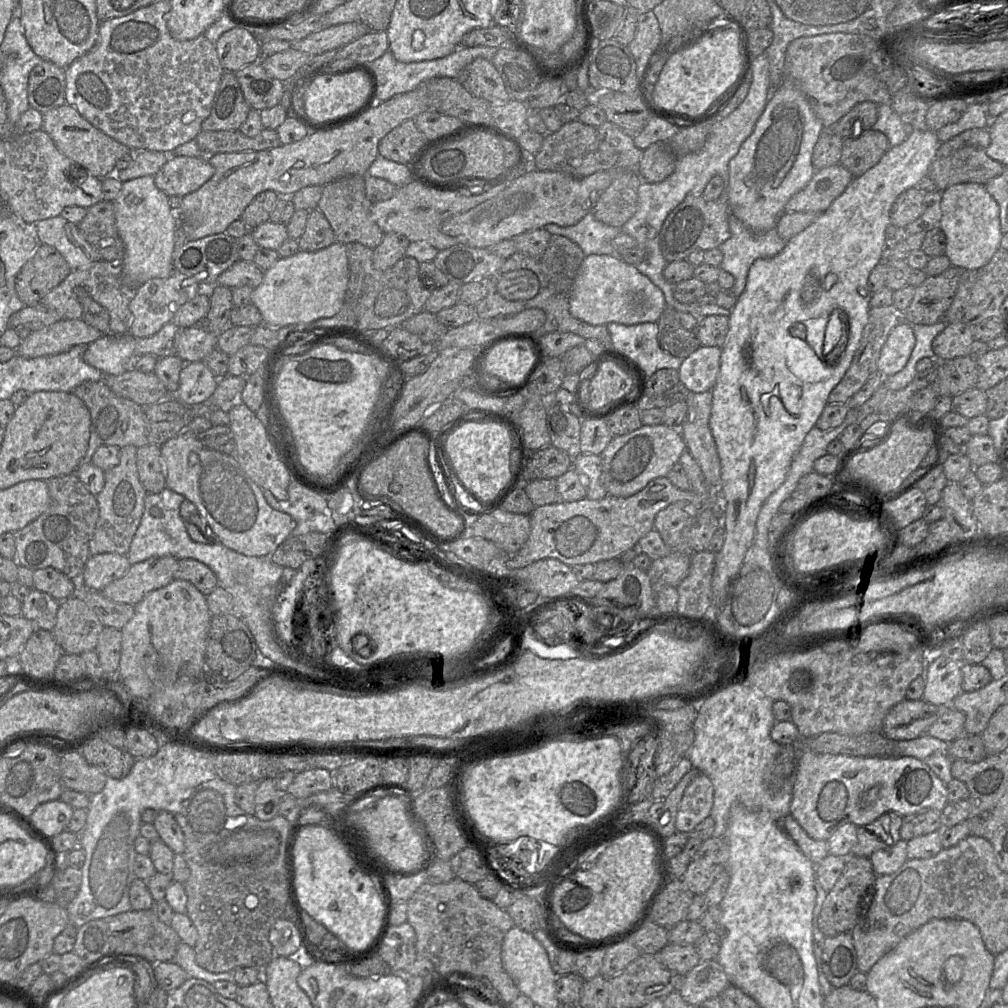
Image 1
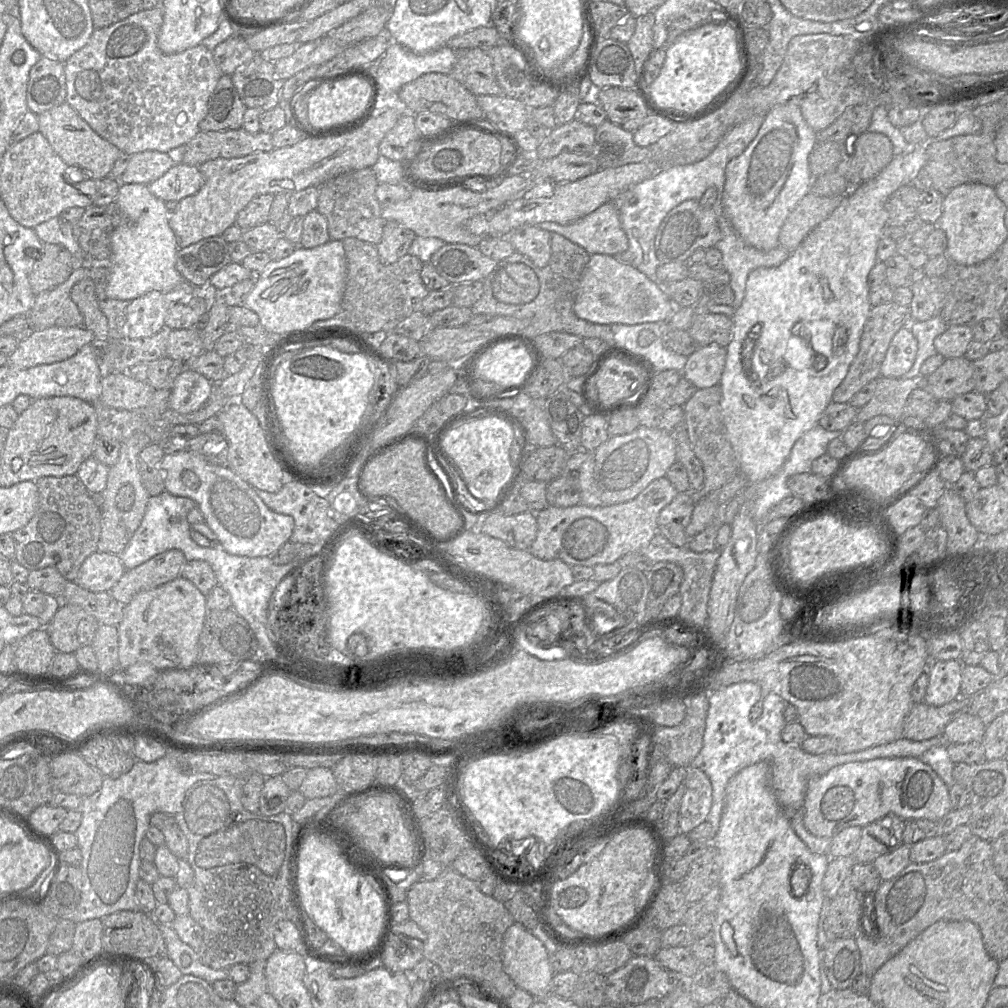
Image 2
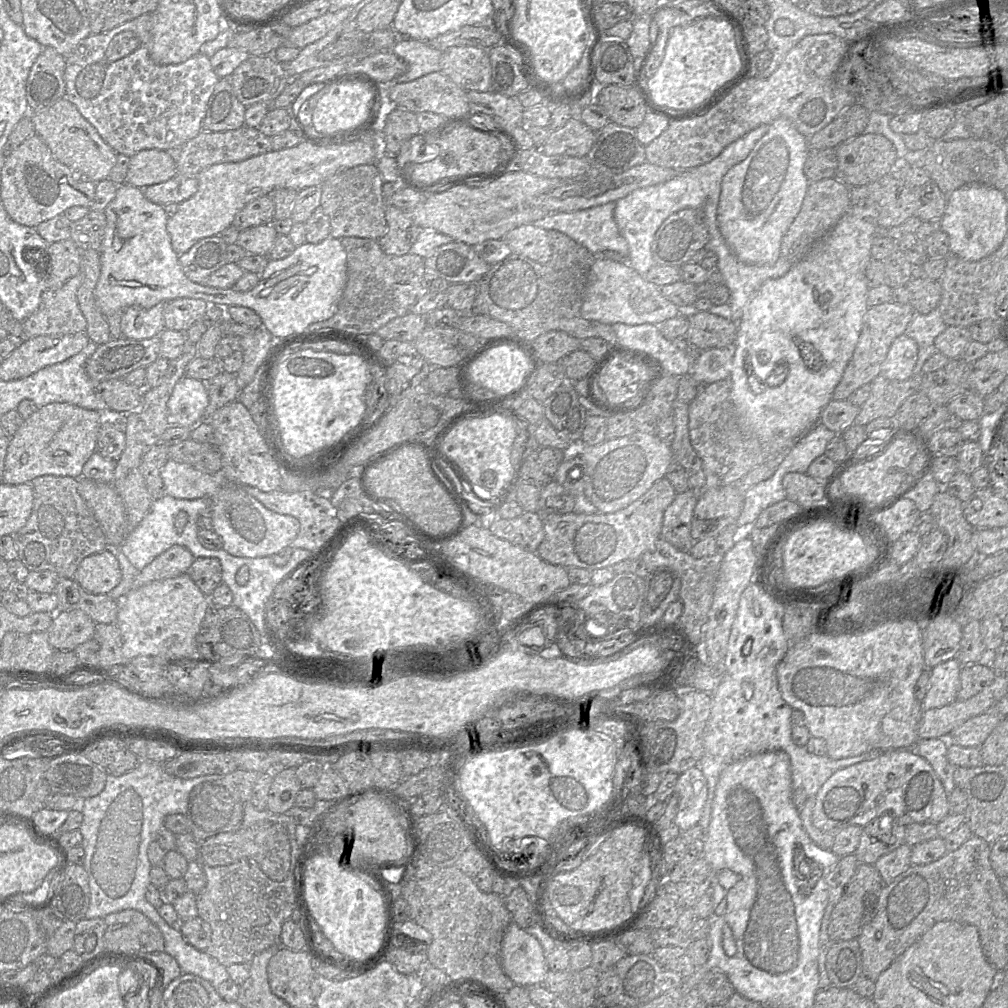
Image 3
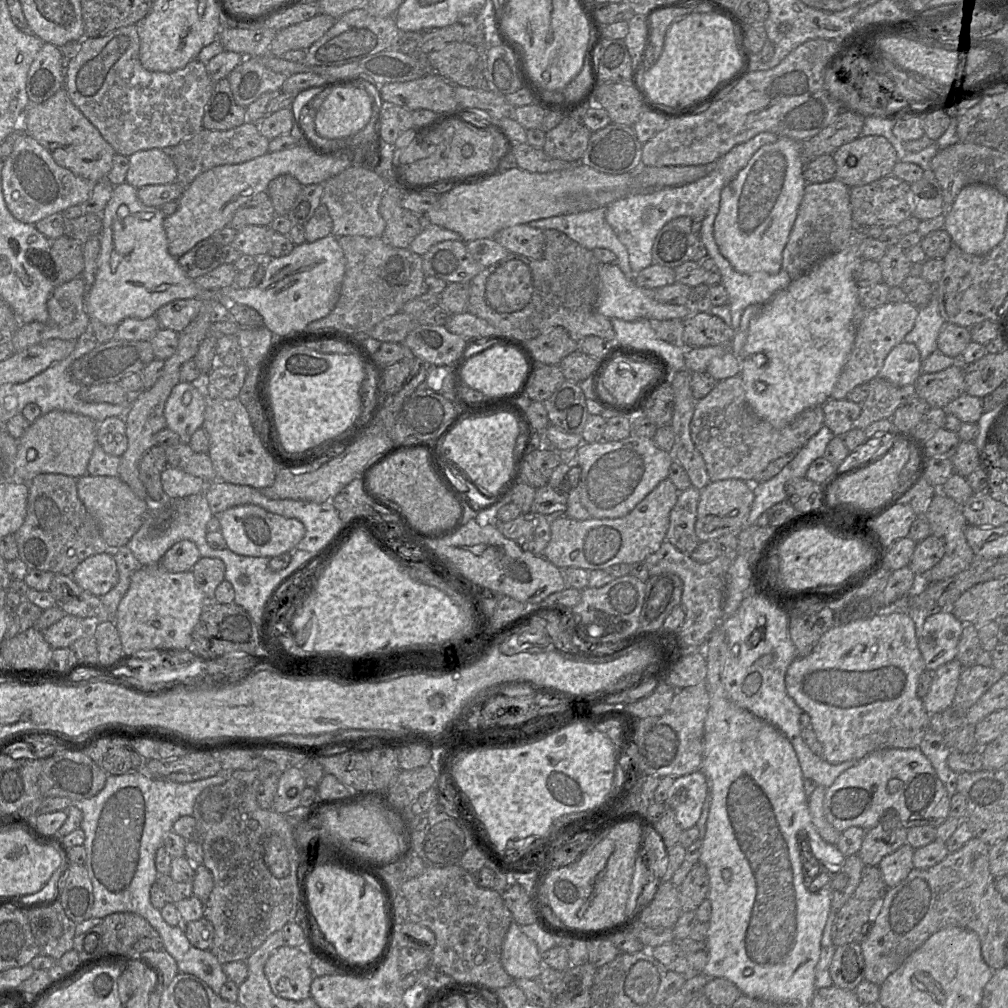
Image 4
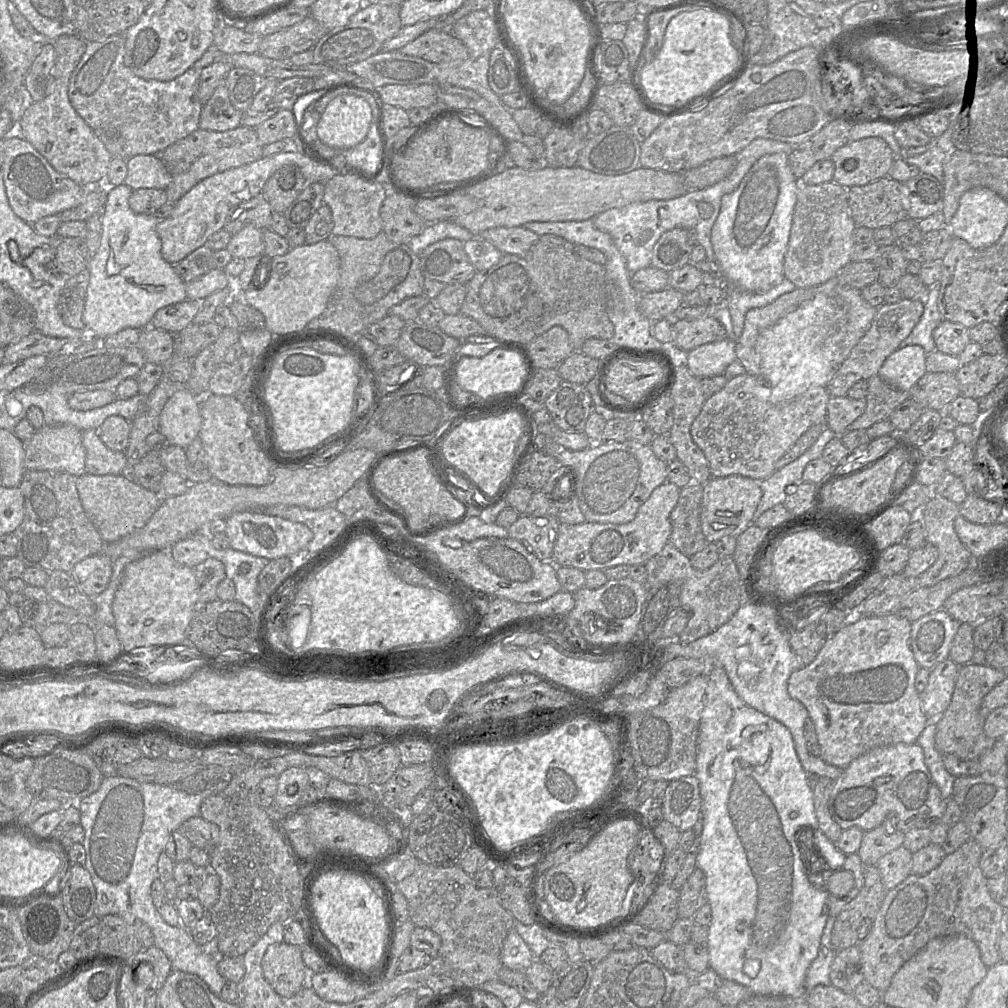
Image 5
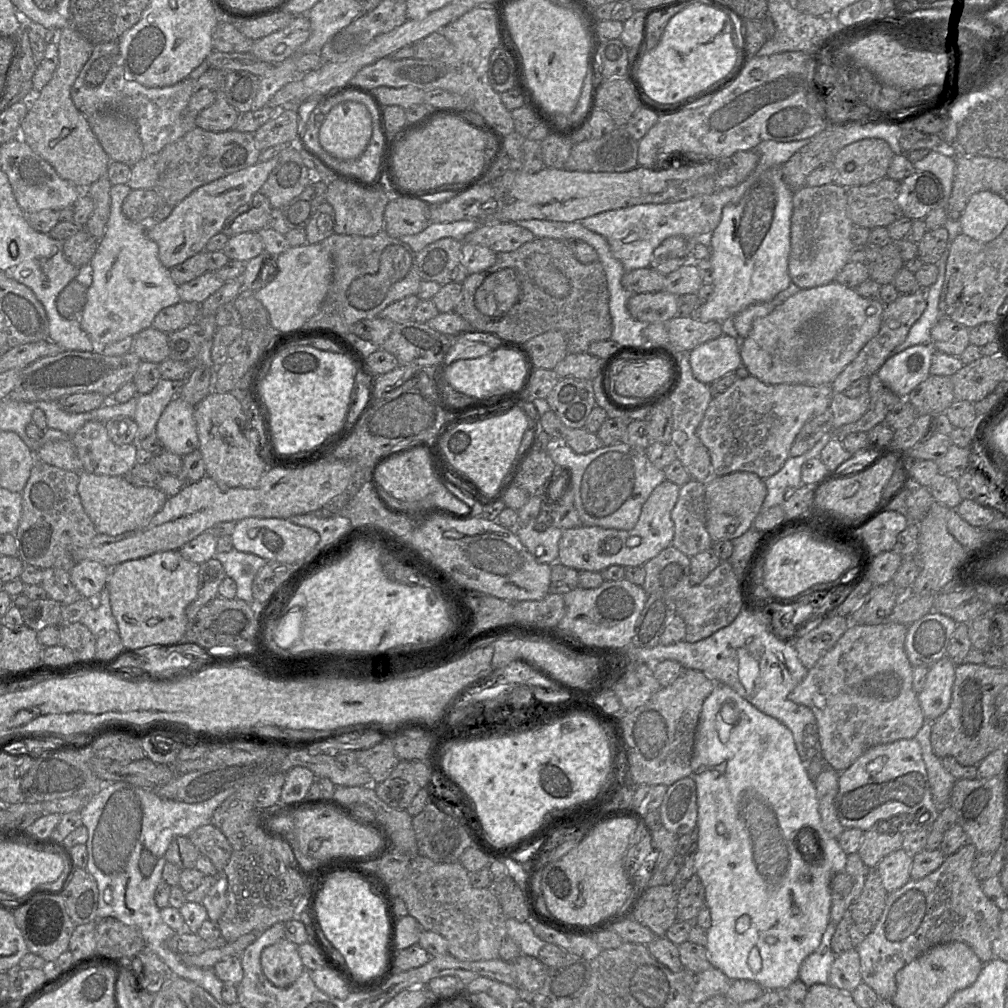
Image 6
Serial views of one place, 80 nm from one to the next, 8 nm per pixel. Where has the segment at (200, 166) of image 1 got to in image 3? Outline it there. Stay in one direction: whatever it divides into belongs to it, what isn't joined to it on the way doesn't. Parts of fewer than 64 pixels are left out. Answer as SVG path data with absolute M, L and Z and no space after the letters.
M177 173L168 181L147 186L142 190L149 201L159 205L165 205L166 203L180 204L193 196L197 192L197 189L197 176L187 177Z

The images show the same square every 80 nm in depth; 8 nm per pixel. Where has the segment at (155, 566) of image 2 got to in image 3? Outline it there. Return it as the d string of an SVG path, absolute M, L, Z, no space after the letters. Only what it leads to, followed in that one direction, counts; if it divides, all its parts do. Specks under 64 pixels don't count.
M174 545L139 571L132 583L132 590L156 580L174 578L184 574L194 560L194 556L187 548Z

